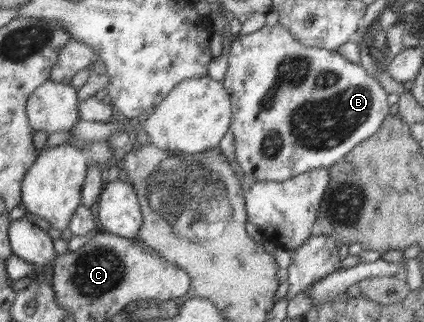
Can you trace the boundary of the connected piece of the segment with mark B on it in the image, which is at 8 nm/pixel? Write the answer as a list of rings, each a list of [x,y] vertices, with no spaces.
[[[264,25],[262,29],[254,31],[254,33],[238,34],[231,43],[230,52],[225,58],[227,60],[227,72],[222,83],[226,91],[229,92],[231,99],[232,117],[229,129],[235,137],[235,158],[243,169],[243,173],[253,175],[261,180],[281,182],[310,170],[328,169],[331,165],[344,159],[346,154],[349,154],[360,142],[372,137],[390,111],[388,93],[380,86],[378,79],[370,71],[369,65],[352,63],[337,51],[308,47],[306,44],[294,39],[290,31],[287,31],[283,26],[268,27]]]

